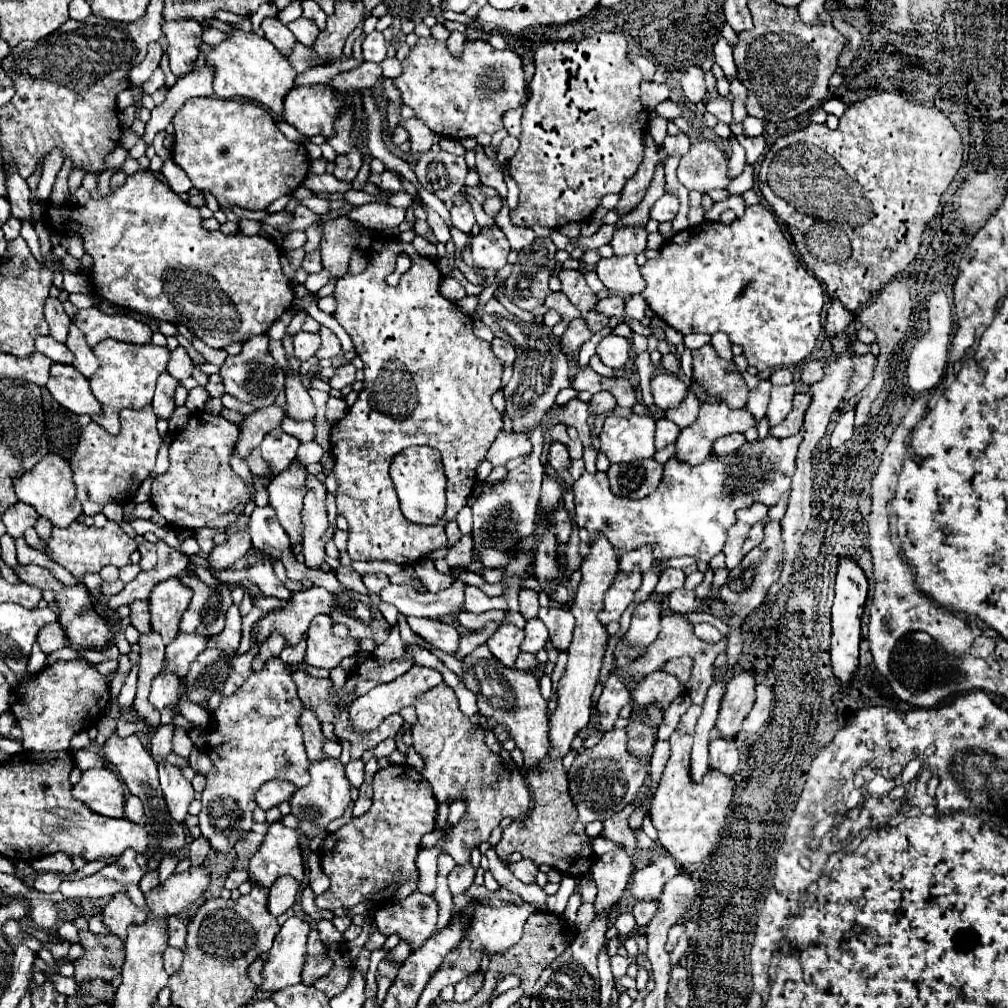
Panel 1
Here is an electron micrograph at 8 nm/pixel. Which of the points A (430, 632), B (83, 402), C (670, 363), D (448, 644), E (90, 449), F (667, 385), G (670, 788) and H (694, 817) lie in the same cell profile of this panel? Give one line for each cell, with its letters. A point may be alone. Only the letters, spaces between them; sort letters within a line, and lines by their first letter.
A D
B
C
E
F
G H

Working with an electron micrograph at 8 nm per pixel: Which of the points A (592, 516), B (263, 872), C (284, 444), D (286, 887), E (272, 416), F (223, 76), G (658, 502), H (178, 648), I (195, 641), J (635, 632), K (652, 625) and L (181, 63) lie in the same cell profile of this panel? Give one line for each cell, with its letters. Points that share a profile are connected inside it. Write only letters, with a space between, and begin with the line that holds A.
A G
B
C
D
E
F
H I
J K
L

